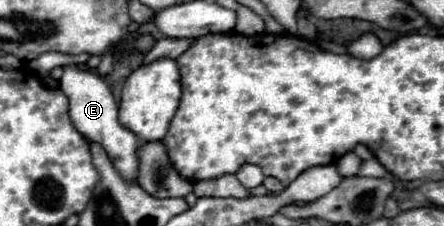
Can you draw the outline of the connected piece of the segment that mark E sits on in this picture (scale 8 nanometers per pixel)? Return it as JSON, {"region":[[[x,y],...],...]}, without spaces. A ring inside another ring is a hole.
{"region":[[[62,66],[64,76],[60,80],[60,90],[68,96],[70,100],[70,118],[72,124],[76,126],[76,130],[90,138],[92,142],[102,144],[102,148],[106,150],[108,158],[112,160],[112,164],[116,164],[118,174],[128,182],[134,184],[138,178],[138,148],[140,148],[140,140],[126,130],[124,126],[120,126],[118,122],[118,104],[108,88],[108,84],[102,80],[102,76],[92,74],[88,70],[78,70],[76,66]]]}

